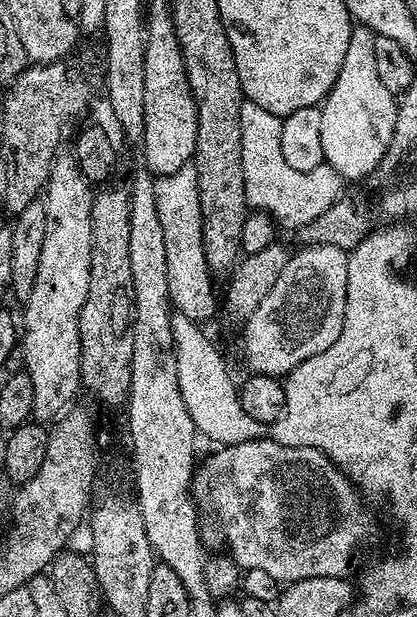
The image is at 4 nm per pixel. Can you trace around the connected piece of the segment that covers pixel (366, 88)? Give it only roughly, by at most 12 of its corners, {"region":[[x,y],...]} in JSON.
{"region":[[351,32],[320,108],[325,164],[369,178],[399,102],[376,69],[375,34]]}

